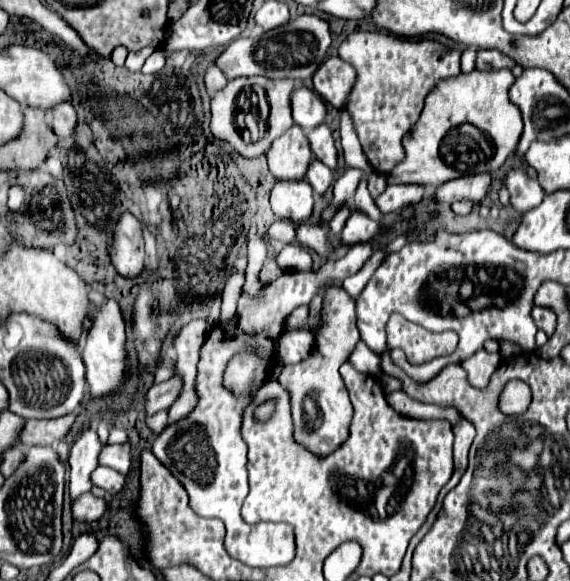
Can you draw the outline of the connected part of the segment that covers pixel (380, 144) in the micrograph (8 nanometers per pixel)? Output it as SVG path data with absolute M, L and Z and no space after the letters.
M360 30L348 34L348 38L340 44L338 54L350 64L354 64L358 72L358 84L354 86L354 92L350 94L350 100L346 104L354 126L356 134L360 138L362 150L378 174L390 174L394 164L400 164L404 160L404 148L402 148L402 138L404 134L416 124L422 108L424 108L424 98L426 94L436 86L438 80L458 76L460 74L460 50L450 50L442 46L436 40L408 40L400 38L390 32L372 32L372 30Z

